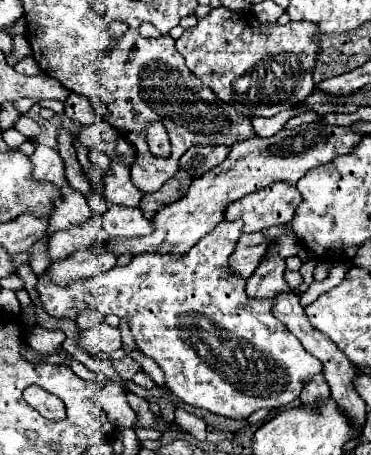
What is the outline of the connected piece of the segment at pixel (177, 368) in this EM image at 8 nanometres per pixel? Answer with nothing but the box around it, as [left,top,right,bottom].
[36,222,324,420]

